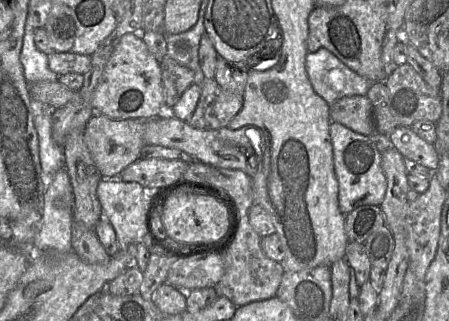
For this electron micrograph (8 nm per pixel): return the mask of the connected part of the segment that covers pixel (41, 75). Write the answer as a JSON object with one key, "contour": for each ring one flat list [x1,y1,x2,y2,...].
{"contour":[[27,16,20,52,20,62,23,66,25,79,29,84,39,81,58,81,59,75,48,66,48,55,36,47,34,33,35,28]]}

